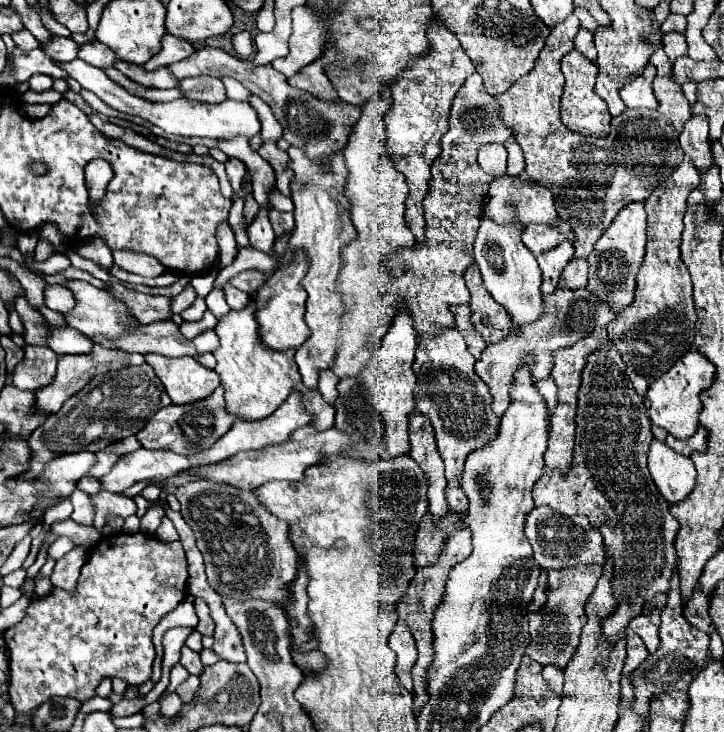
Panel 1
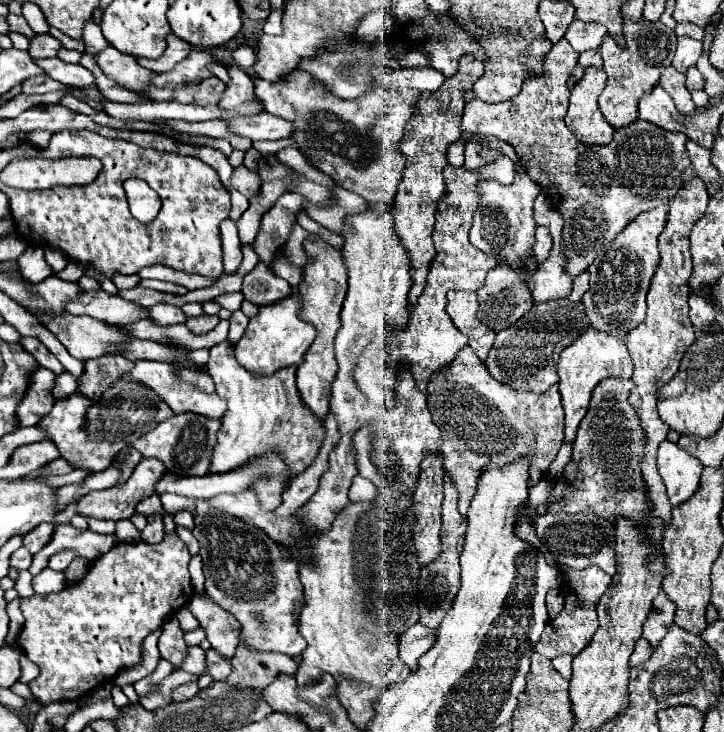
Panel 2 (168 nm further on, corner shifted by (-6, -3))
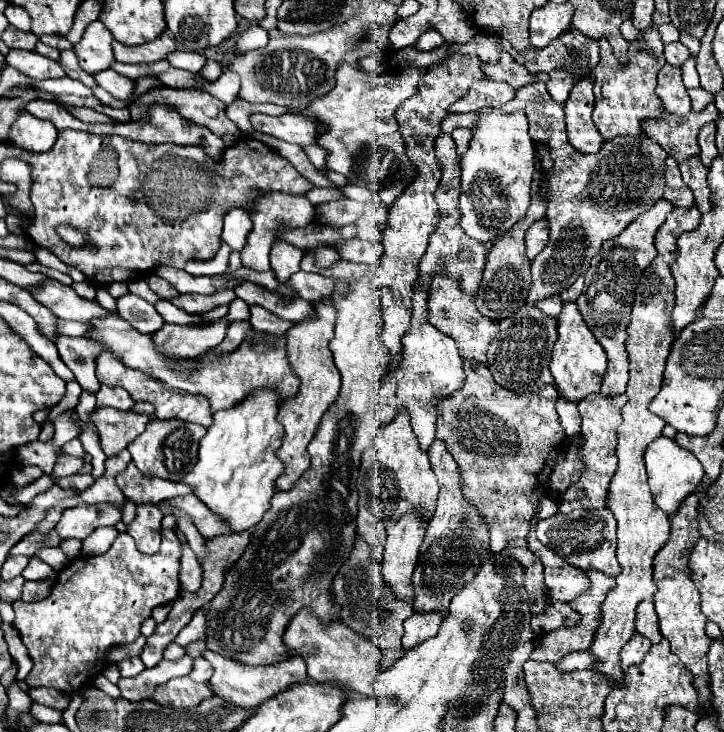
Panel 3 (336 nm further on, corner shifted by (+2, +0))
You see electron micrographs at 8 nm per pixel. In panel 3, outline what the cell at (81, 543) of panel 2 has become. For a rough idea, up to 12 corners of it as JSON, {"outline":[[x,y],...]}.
{"outline":[[39,558],[23,570],[25,580],[57,580],[56,572]]}

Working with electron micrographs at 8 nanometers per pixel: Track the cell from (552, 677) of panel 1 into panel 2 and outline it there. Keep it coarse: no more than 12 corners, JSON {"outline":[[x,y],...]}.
{"outline":[[571,655],[553,659],[555,667],[565,679],[571,679]]}

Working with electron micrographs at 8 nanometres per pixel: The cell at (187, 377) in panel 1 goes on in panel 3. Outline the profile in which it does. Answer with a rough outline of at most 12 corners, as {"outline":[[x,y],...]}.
{"outline":[[111,352],[97,356],[97,378],[123,386],[155,414],[213,424],[211,402],[203,394],[181,392],[133,368]]}

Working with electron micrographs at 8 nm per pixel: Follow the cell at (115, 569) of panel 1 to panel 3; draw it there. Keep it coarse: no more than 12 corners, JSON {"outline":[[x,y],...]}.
{"outline":[[119,534],[13,602],[31,688],[79,692],[177,600],[181,544]]}

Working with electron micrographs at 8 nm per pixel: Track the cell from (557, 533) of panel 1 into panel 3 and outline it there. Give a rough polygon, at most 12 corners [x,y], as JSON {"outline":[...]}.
{"outline":[[607,508],[539,520],[543,546],[583,570],[621,572]]}

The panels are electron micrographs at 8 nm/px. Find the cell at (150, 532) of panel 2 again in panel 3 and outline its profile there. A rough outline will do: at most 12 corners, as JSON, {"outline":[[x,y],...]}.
{"outline":[[141,504],[127,534],[145,554],[161,542],[163,512]]}

